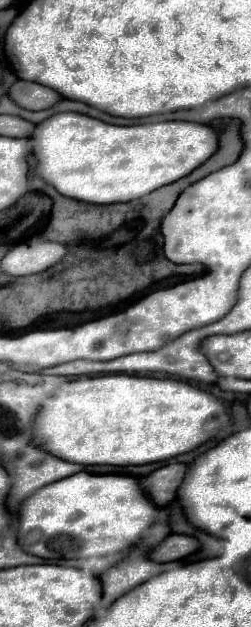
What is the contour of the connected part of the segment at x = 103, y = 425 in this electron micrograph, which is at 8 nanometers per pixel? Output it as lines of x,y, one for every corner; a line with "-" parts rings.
106,374
72,380
62,392
44,400
32,422
32,442
48,454
74,464
150,464
208,442
228,422
228,408
188,382

